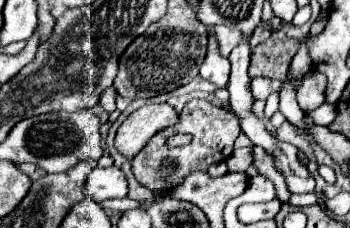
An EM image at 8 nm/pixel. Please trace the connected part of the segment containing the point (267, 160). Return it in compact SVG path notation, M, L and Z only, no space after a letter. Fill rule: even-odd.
M252 146L252 166L256 166L258 174L270 178L270 180L276 184L276 188L278 188L278 196L280 196L280 202L286 202L286 200L290 198L290 192L288 192L288 188L286 188L286 182L284 182L282 174L274 168L272 158L270 158L260 146Z

